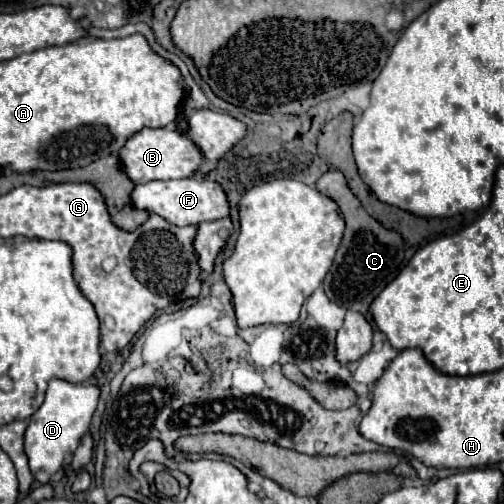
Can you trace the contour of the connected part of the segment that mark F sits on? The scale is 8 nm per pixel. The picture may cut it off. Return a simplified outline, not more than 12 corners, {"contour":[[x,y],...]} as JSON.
{"contour":[[201,178],[137,184],[133,206],[189,226],[231,206],[221,184]]}

